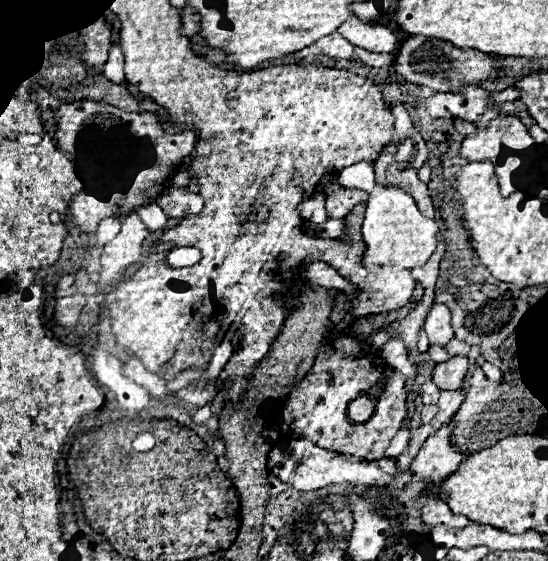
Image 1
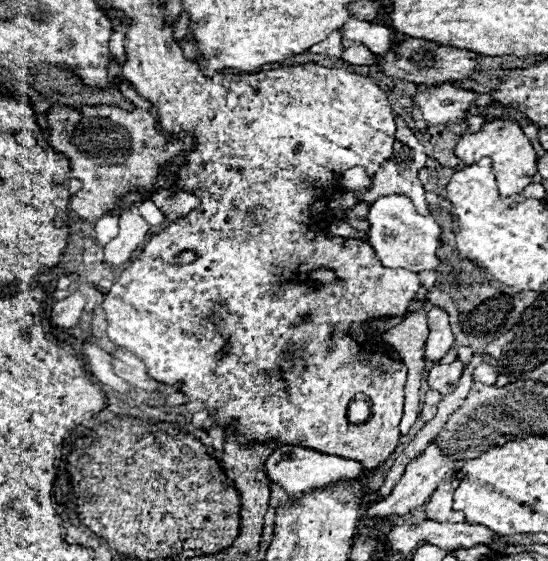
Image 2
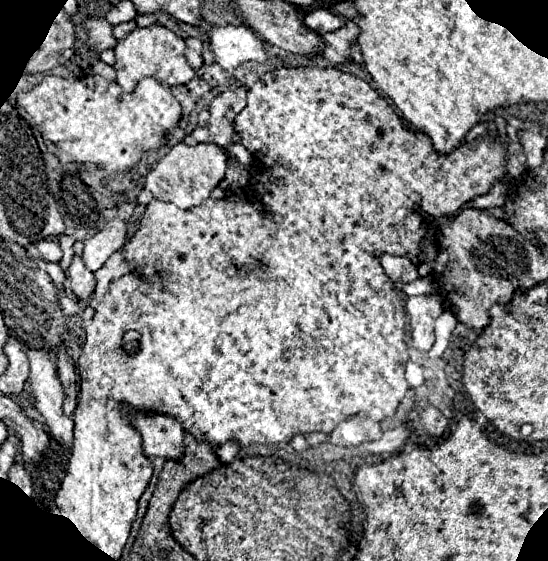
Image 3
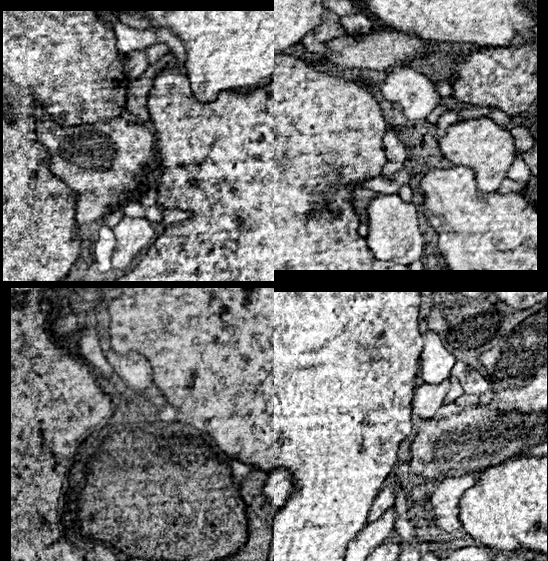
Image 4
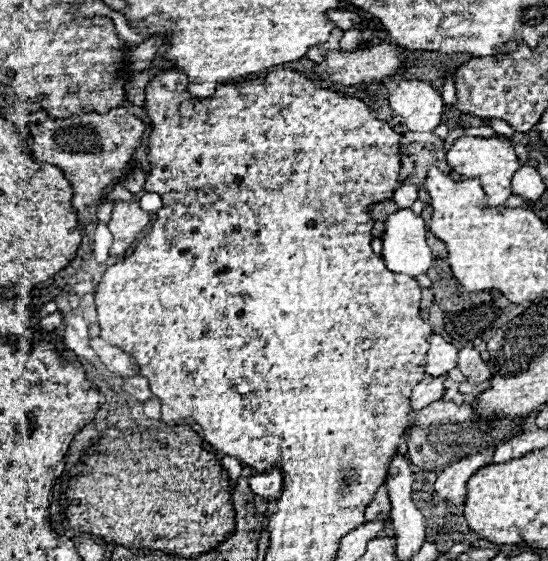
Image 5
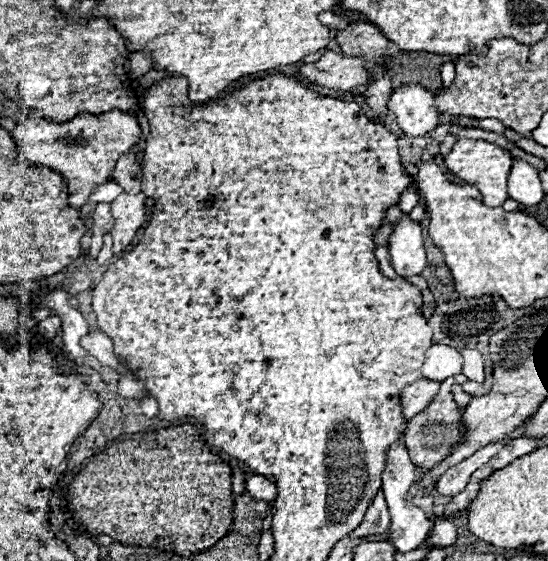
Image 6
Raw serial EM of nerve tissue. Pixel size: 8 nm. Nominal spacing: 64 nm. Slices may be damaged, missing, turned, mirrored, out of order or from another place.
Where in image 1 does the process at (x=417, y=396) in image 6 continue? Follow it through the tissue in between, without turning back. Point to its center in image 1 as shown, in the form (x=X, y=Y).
(x=447, y=377)

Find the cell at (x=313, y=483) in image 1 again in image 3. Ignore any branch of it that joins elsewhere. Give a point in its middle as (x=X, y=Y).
(x=160, y=435)

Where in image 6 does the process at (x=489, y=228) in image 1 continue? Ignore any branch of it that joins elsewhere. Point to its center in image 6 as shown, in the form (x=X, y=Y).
(x=488, y=252)

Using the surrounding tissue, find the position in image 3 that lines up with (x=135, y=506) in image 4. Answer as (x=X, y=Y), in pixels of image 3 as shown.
(x=282, y=545)

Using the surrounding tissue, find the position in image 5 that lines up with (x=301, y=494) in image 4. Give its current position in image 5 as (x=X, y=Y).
(x=302, y=483)

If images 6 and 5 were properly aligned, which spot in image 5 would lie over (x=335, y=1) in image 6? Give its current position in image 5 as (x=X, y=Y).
(x=335, y=1)

